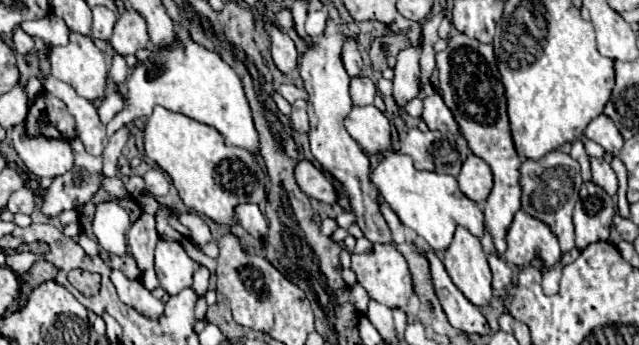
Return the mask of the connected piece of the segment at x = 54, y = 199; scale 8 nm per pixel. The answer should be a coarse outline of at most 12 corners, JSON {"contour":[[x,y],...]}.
{"contour":[[80,139],[74,167],[46,189],[50,217],[88,203],[102,185],[102,157]]}

